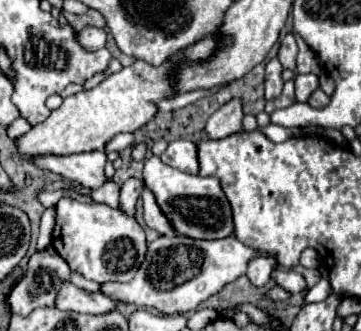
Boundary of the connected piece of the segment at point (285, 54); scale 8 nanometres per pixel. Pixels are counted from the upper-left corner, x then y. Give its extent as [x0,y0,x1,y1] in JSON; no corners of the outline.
[278,33,298,71]

